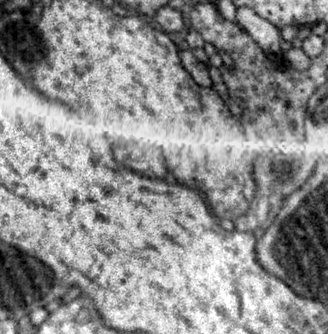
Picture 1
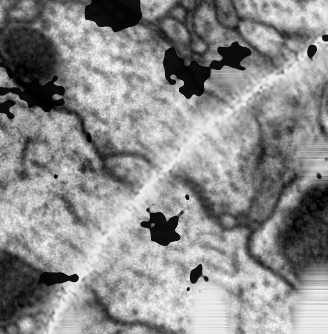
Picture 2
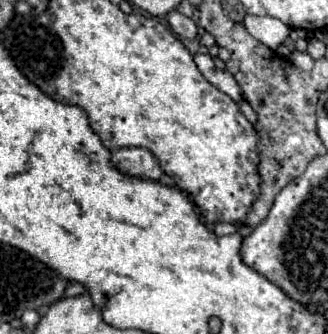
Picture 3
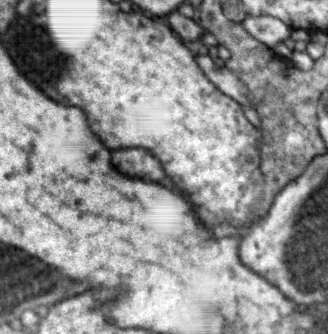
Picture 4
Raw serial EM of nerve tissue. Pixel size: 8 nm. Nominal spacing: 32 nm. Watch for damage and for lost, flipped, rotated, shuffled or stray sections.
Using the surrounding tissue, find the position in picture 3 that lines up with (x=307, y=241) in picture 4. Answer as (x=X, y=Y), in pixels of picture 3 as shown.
(x=307, y=241)

